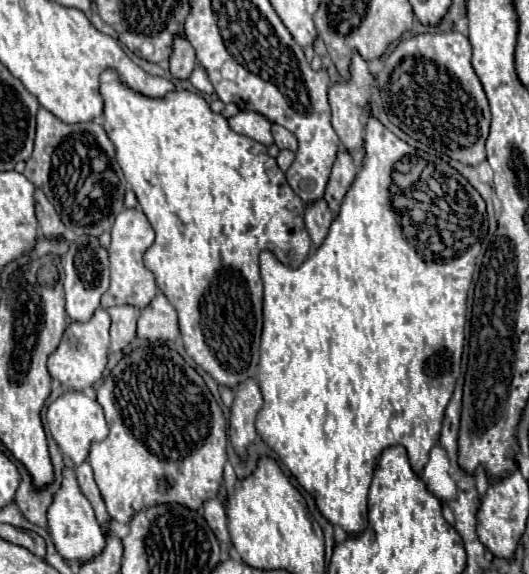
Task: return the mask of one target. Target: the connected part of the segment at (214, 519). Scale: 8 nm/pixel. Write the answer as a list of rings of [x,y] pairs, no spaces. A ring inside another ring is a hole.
[[[218,498],[206,500],[204,502],[204,518],[208,522],[208,526],[214,530],[216,538],[222,542],[230,542],[230,534],[228,534],[228,526],[226,526],[226,510],[222,506],[222,502]]]

